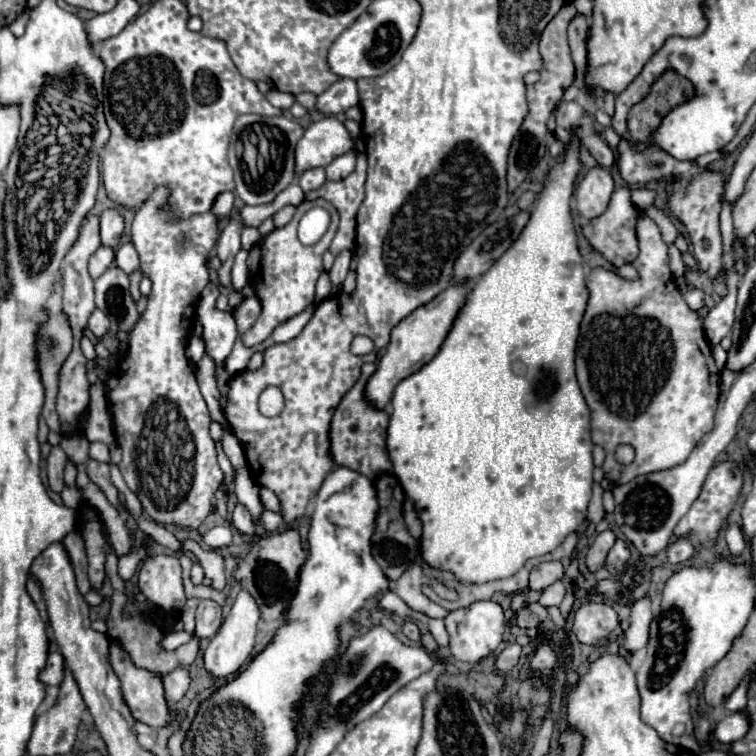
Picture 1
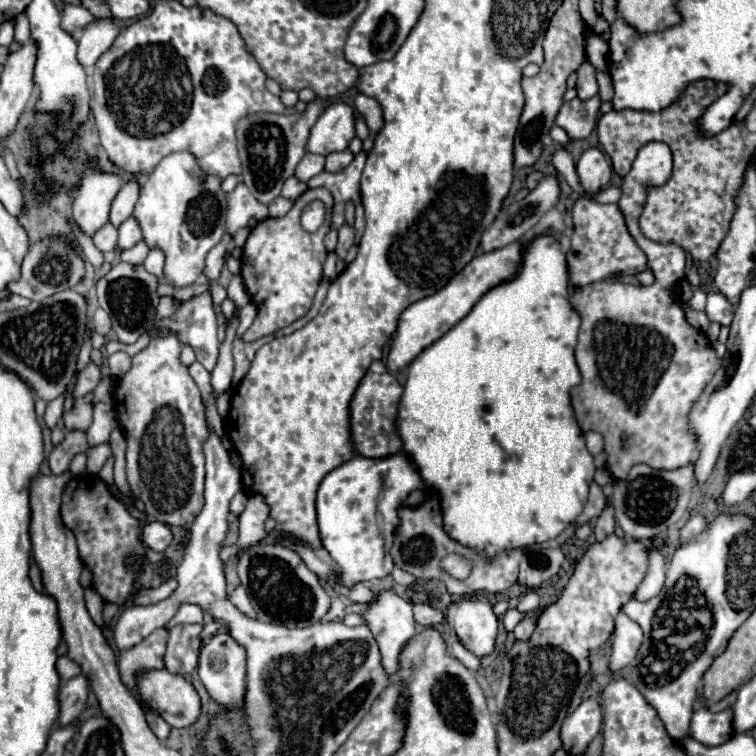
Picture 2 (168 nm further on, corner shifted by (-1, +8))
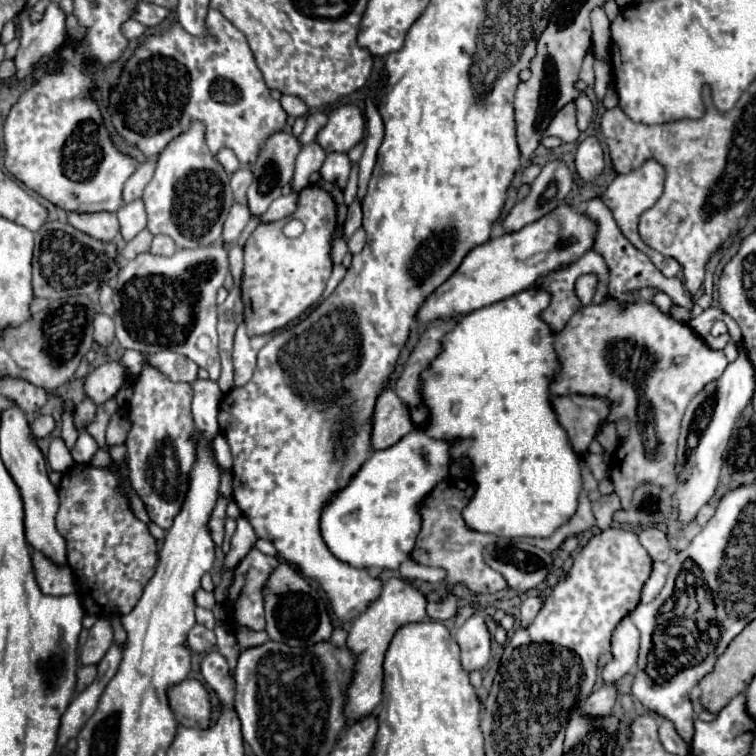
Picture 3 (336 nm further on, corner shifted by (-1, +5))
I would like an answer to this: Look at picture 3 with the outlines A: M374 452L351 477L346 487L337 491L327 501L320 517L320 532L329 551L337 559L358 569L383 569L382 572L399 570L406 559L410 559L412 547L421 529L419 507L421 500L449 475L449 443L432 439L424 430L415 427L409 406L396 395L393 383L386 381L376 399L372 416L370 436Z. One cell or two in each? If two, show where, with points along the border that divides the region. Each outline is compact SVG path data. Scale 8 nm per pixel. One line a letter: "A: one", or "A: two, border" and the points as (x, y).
A: two, border (415, 428), (391, 446), (374, 450)

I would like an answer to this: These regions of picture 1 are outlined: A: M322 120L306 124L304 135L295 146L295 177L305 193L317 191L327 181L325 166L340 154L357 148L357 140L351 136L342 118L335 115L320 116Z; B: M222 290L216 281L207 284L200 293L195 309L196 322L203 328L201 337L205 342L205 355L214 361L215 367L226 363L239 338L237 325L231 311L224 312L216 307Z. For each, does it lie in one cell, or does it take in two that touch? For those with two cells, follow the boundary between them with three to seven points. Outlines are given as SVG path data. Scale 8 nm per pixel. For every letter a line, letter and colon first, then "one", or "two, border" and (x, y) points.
A: two, border (324, 167), (311, 167), (296, 178)
B: one

